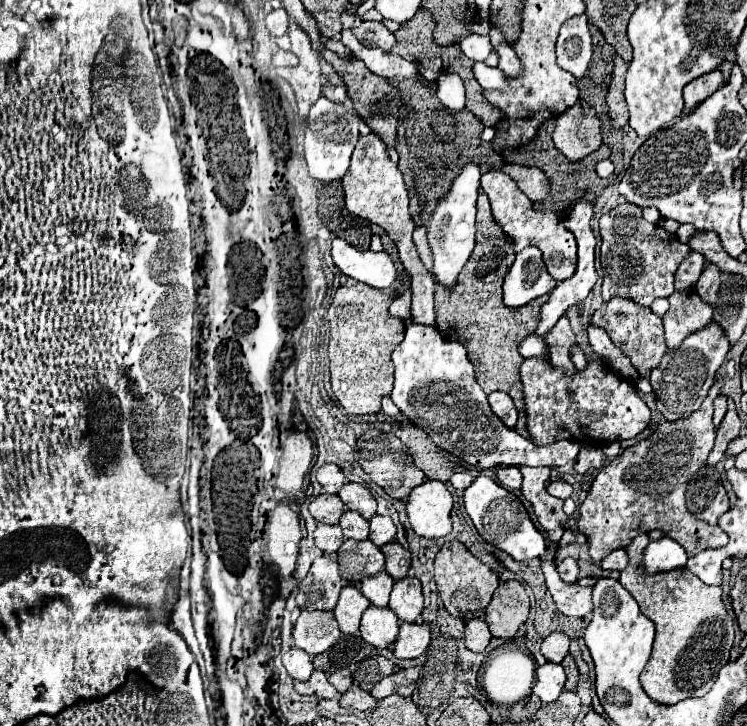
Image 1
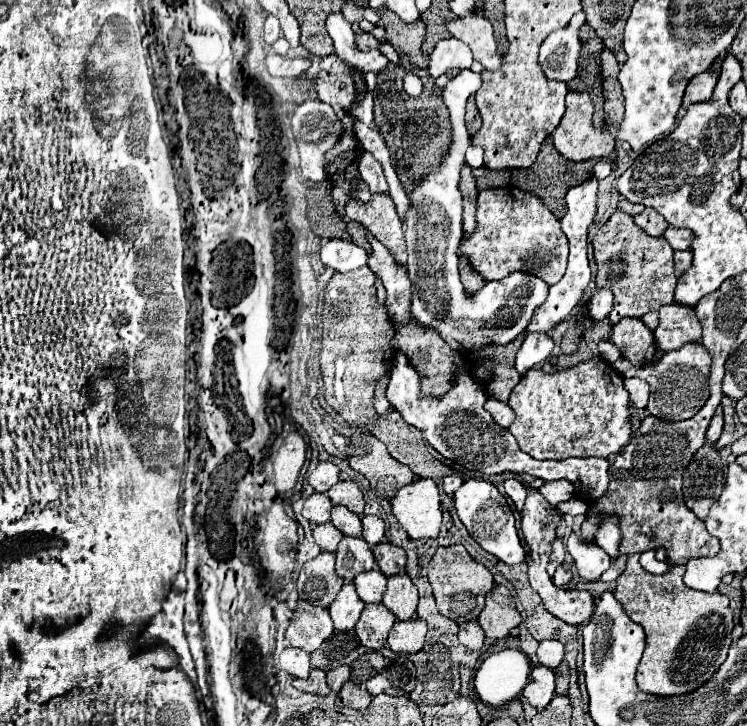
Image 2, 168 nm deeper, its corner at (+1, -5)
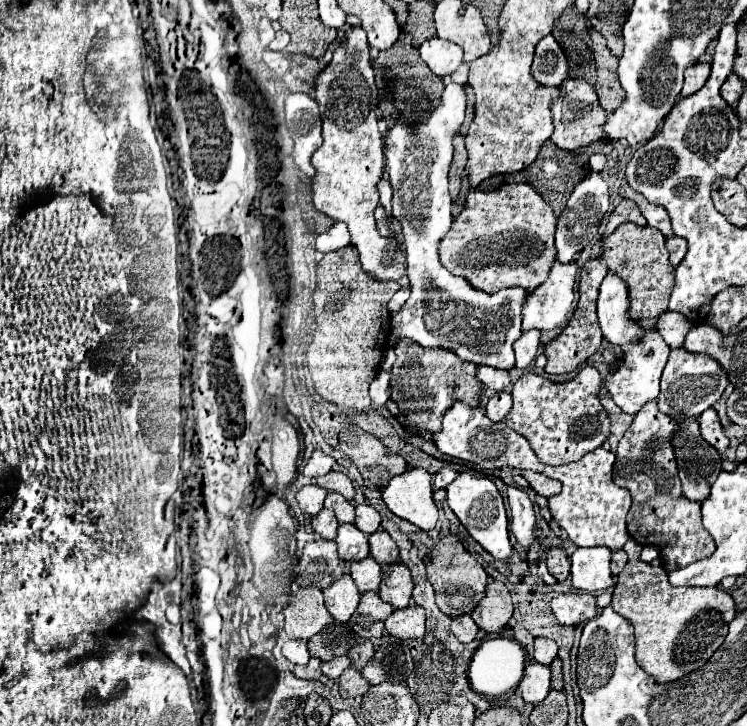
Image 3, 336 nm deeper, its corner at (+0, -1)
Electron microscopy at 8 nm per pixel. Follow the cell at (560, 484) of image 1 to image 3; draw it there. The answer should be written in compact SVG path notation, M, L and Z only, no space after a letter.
M522 471L522 475L528 479L530 487L542 497L554 497L562 491L562 483L546 477L546 475L540 475L540 473L534 473L534 471Z

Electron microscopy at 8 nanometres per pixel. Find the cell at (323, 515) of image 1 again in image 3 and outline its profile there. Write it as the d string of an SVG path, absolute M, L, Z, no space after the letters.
M306 485L296 493L296 501L300 509L308 515L316 515L324 509L324 497L326 497L326 491L318 485Z

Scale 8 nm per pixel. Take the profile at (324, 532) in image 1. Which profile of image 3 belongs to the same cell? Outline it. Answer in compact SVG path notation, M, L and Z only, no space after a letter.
M322 509L320 513L316 513L312 517L312 529L316 531L316 535L320 535L322 539L336 539L336 531L338 531L338 521L334 517L334 511Z

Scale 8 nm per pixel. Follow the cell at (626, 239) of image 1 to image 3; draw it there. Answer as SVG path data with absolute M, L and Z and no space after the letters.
M622 223L614 233L602 237L598 247L602 247L602 263L606 263L608 271L622 277L622 281L628 285L630 319L634 319L634 323L638 323L642 329L650 329L650 321L668 309L670 291L674 287L674 267L668 261L666 237L652 227Z

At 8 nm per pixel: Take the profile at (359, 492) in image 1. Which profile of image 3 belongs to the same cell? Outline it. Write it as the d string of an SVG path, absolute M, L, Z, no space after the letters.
M330 471L328 475L316 479L316 483L318 483L320 487L324 487L326 491L336 491L336 493L344 495L348 501L352 501L352 499L356 497L356 489L352 487L352 481L350 481L344 473L338 473L338 471L334 473L334 471Z

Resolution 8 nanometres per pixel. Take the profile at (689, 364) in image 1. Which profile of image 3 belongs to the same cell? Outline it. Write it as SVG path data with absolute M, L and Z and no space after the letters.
M684 347L672 349L670 359L664 367L662 381L660 381L660 397L658 397L658 409L674 419L686 419L686 417L698 417L702 411L712 407L716 399L724 393L728 385L728 377L722 371L722 367L704 353L690 353Z

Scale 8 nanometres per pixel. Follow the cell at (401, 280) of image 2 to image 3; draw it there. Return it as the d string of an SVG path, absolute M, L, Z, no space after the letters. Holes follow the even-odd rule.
M362 27L346 31L342 45L336 49L332 61L318 75L314 85L316 101L322 111L322 147L312 155L316 177L312 179L314 205L318 211L334 221L344 221L352 235L352 245L360 253L364 271L378 281L400 281L406 273L406 255L402 249L388 253L388 237L382 237L376 229L374 209L378 207L376 183L384 169L382 137L376 117L376 85L370 65L370 45ZM392 255L392 261L386 257Z

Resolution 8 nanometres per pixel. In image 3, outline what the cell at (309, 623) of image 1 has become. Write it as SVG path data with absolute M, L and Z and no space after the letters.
M312 587L298 589L290 597L290 603L284 607L284 617L286 617L284 631L294 639L304 641L314 637L332 621L328 609L324 607L322 591Z

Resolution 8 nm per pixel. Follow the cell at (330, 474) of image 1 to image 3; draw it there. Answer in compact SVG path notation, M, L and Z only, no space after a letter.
M316 449L316 451L312 453L312 457L310 457L310 461L308 461L306 467L304 467L304 475L310 477L310 479L318 479L318 477L330 473L330 471L334 469L334 463L336 463L336 461L334 461L332 457L328 457L328 455L324 455L320 449Z

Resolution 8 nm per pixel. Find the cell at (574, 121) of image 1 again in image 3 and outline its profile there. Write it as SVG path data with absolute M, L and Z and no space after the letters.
M568 77L560 85L562 95L552 103L552 121L554 121L554 133L552 141L566 151L574 151L578 147L586 147L594 141L606 139L606 133L602 131L602 125L606 123L606 113L598 103L598 95L592 85L588 85L584 79Z

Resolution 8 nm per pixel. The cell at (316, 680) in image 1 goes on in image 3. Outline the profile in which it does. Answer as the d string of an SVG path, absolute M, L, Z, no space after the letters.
M310 659L308 665L296 665L296 667L294 667L294 675L300 677L300 679L306 679L306 681L320 681L320 683L324 683L326 687L330 687L334 681L322 675L320 665L322 665L320 659Z

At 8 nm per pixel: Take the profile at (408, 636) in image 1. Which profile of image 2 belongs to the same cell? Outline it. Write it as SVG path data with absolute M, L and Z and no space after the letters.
M409 619L409 621L395 621L387 643L397 653L417 653L425 645L427 623L423 619Z

